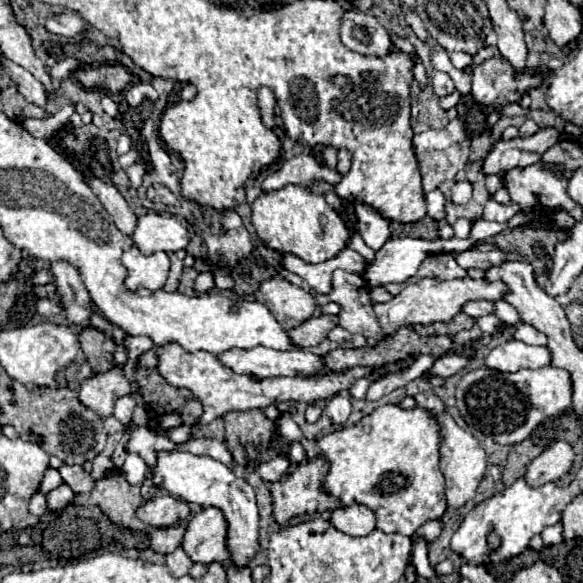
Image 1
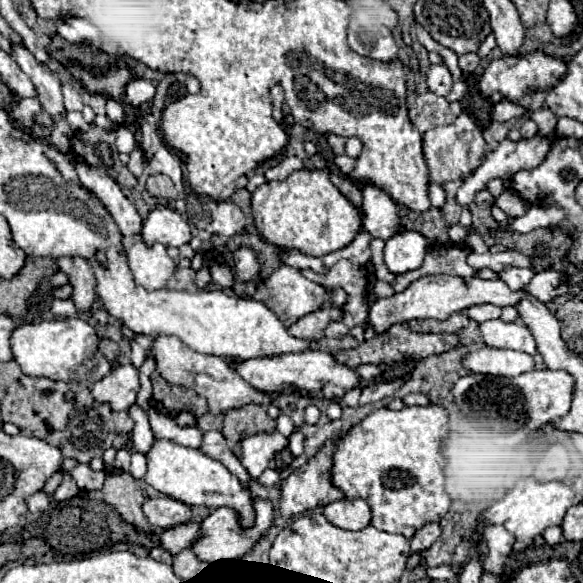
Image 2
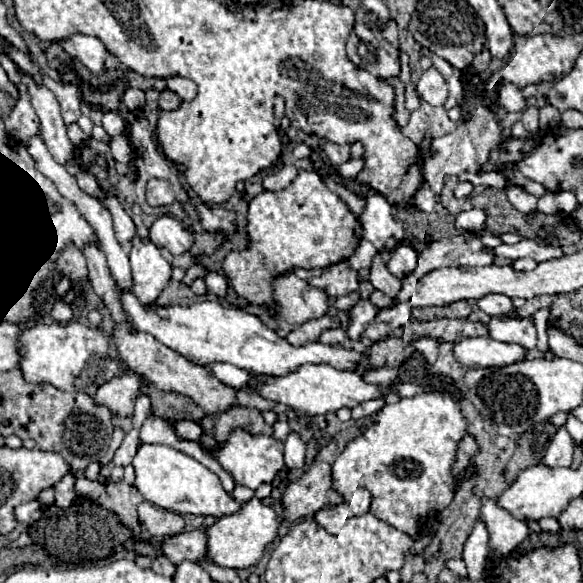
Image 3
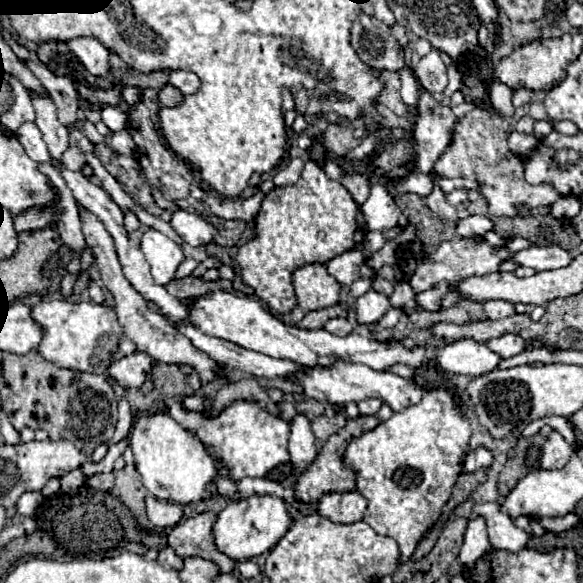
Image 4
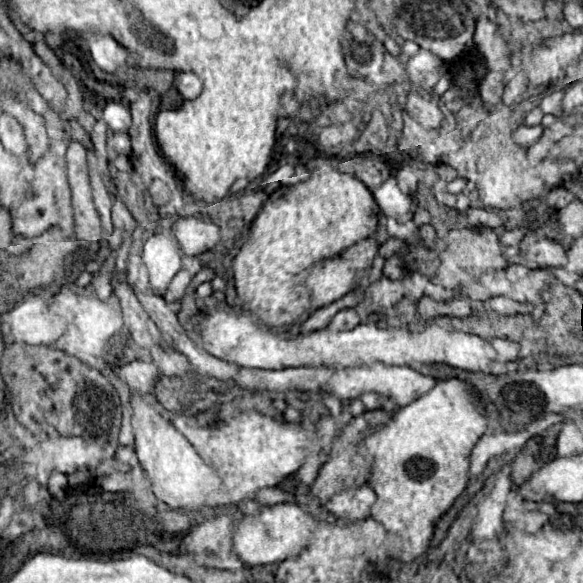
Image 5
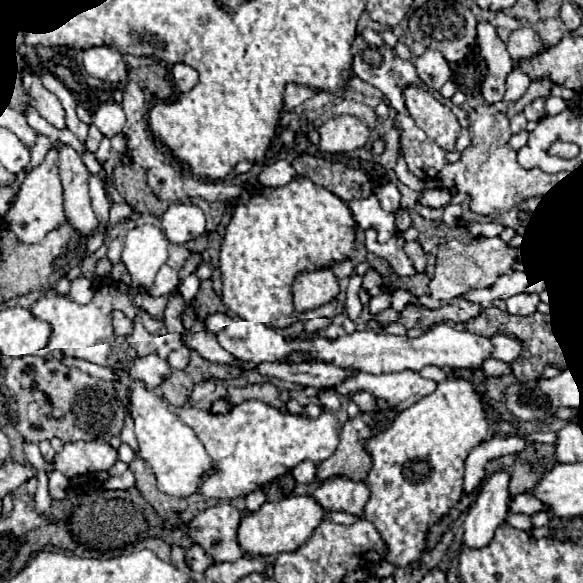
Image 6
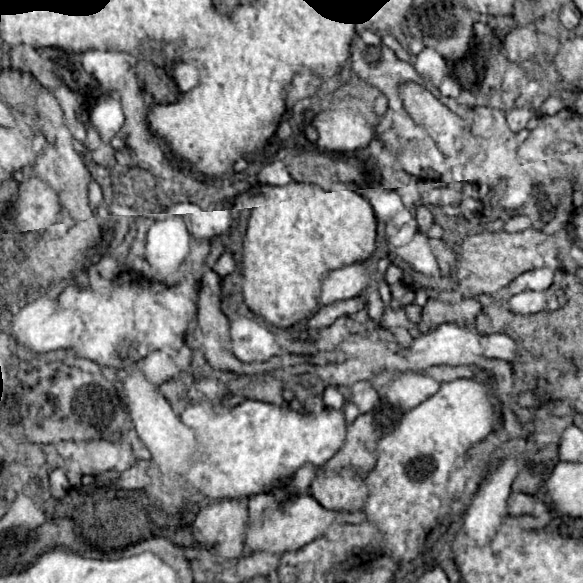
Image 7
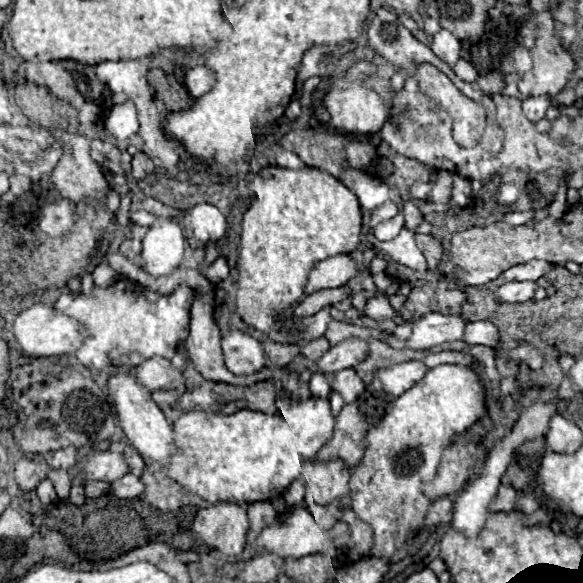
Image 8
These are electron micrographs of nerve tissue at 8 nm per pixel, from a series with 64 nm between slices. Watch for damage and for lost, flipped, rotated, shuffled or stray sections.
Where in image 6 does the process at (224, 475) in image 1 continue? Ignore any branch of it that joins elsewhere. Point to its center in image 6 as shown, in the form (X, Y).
(179, 460)

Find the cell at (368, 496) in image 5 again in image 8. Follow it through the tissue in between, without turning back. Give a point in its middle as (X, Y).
(324, 482)

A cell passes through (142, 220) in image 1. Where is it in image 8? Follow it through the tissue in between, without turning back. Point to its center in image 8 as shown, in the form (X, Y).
(209, 225)

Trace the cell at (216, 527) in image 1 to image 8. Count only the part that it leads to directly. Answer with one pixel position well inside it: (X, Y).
(304, 534)

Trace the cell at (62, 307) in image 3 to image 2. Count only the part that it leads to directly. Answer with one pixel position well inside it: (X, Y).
(61, 308)

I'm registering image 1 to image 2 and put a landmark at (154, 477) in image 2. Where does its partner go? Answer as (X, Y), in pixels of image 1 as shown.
(149, 477)

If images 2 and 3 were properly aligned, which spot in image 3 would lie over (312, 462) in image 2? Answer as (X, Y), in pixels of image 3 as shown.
(308, 471)

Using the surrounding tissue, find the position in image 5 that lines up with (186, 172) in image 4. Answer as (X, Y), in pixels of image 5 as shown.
(170, 179)

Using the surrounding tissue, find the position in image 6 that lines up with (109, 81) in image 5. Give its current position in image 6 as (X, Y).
(101, 86)

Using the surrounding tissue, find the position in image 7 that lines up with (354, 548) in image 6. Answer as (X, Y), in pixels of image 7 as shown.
(356, 548)

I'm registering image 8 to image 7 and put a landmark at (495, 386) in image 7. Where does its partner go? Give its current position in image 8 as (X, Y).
(477, 372)

